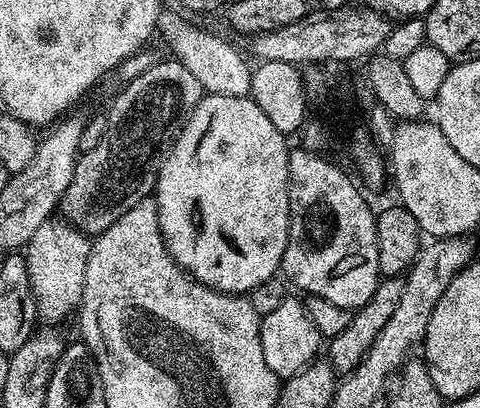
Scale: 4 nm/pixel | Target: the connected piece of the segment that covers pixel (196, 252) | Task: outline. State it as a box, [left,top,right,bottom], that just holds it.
[153,94,289,294]

